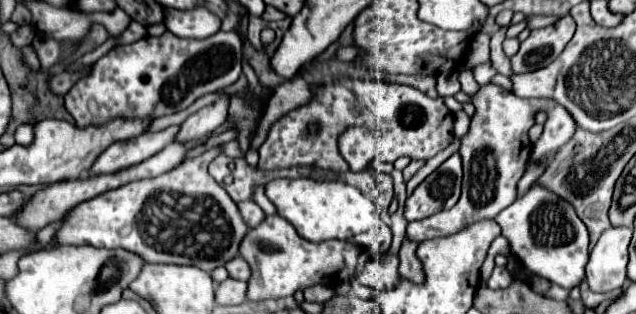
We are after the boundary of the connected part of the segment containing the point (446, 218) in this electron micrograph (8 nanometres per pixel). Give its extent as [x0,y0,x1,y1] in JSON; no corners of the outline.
[406,83,556,243]

